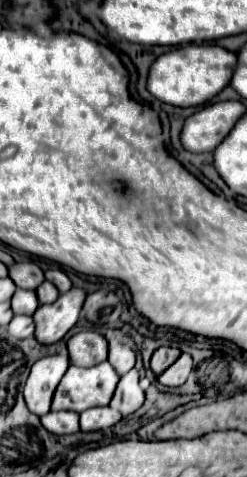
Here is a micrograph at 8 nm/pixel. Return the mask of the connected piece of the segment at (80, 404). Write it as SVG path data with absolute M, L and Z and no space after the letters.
M102 361L94 367L70 365L60 385L56 387L52 411L68 409L82 413L90 407L108 405L118 379L120 377L116 375L116 369L108 361Z

